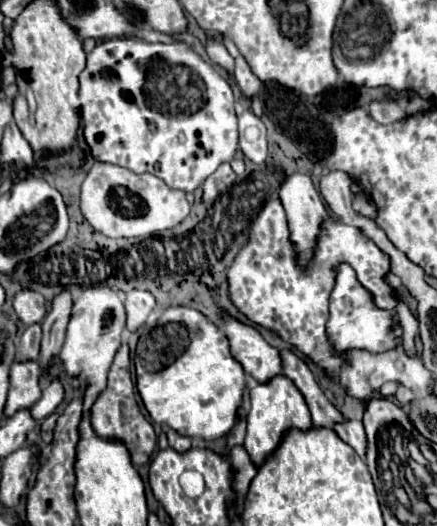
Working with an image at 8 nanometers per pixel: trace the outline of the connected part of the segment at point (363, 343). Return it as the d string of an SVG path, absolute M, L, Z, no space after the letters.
M349 264L337 266L335 286L329 298L329 318L327 318L327 338L335 352L343 354L349 362L349 350L367 350L371 354L381 354L399 346L403 328L395 310L381 310L375 306L371 292L357 280L355 270Z

